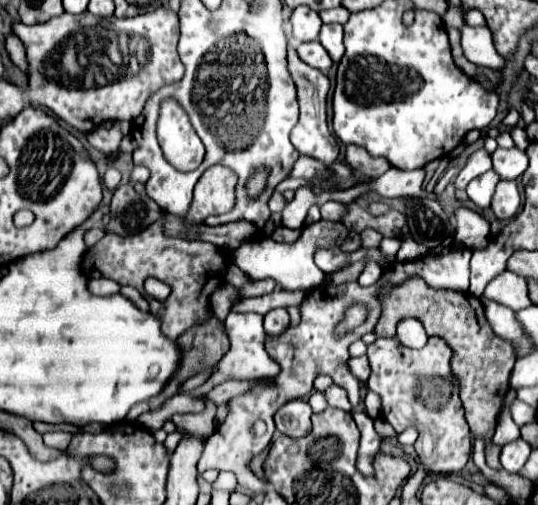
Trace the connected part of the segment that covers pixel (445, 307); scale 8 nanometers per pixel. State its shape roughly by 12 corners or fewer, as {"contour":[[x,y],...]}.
{"contour":[[412,277],[386,297],[374,333],[418,319],[454,351],[452,375],[472,433],[490,443],[516,363],[470,293]]}

